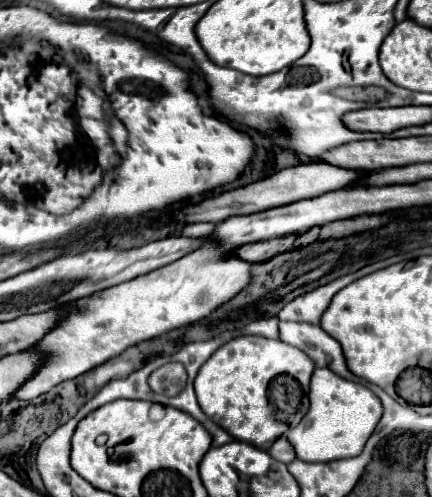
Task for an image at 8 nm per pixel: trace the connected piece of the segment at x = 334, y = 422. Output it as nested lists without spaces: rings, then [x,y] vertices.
[[[316,368],[310,380],[308,398],[310,408],[306,416],[288,432],[296,456],[304,462],[332,462],[358,456],[382,416],[382,404],[376,394],[362,384],[348,382],[334,372],[328,372],[328,368]]]

